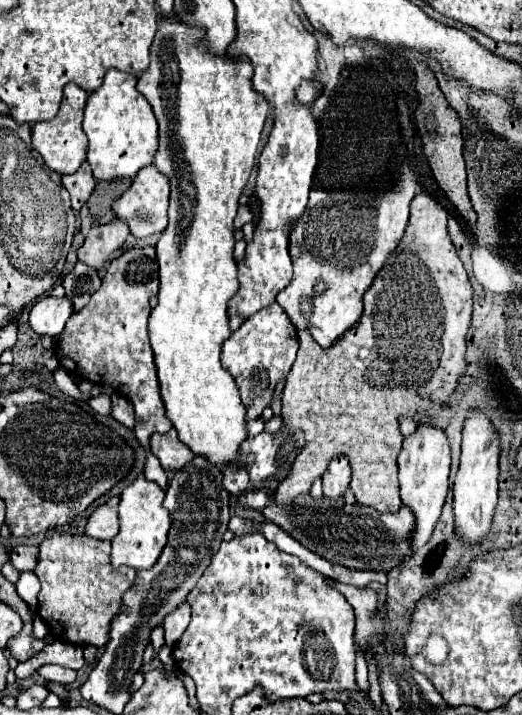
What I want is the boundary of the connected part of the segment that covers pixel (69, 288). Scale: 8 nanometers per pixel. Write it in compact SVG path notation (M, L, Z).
M76 263L76 267L64 277L62 287L66 289L66 297L74 305L74 313L78 313L88 305L90 295L100 287L98 271L84 263Z

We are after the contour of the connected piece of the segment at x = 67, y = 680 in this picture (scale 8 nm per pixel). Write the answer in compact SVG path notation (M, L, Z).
M44 665L38 669L38 675L42 677L44 683L62 683L62 685L70 685L76 679L74 669L66 669L60 665Z

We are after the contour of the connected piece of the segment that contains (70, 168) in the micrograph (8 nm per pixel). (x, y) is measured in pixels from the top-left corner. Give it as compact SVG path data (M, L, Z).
M68 83L64 87L64 99L62 99L58 115L52 121L34 123L32 127L32 147L42 155L44 163L50 169L58 171L60 175L74 173L80 167L80 163L86 159L86 135L82 131L82 115L84 115L86 97L88 93L84 89L80 89L74 83Z

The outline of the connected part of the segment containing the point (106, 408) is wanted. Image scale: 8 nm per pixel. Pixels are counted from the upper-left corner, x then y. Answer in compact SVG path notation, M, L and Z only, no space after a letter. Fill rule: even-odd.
M98 395L98 397L92 397L88 403L90 403L90 407L92 407L96 413L100 413L100 415L104 415L104 417L110 417L110 411L112 411L112 401L110 401L110 397Z

